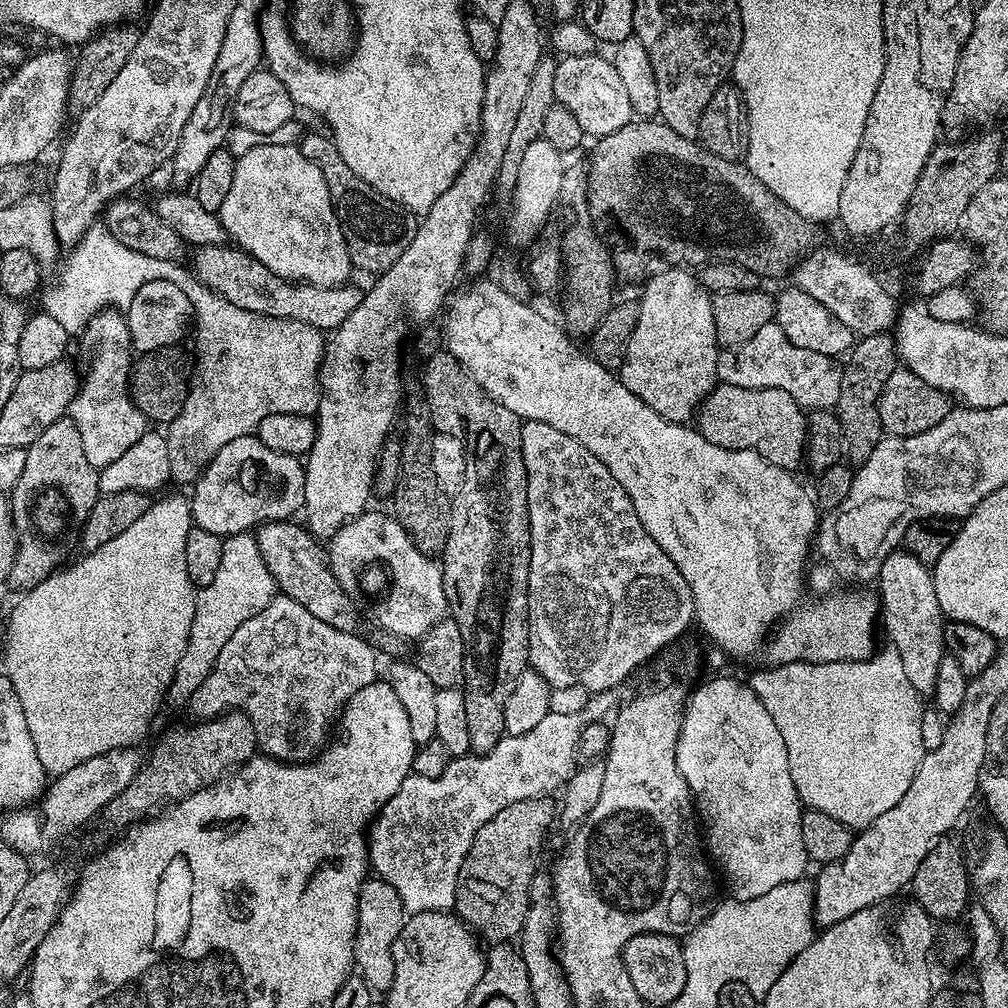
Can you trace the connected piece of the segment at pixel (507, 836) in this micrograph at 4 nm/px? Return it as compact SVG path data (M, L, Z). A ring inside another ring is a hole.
M535 796L522 802L514 802L506 806L506 810L498 810L490 822L486 822L474 834L474 842L466 854L460 867L456 883L455 915L459 916L481 941L495 946L517 939L526 922L528 905L532 898L532 879L538 875L536 863L540 860L540 847L548 836L548 827L554 824L554 808L548 796Z

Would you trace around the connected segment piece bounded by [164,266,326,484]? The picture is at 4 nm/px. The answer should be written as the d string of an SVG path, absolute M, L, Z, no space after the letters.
M186 266L184 267L184 280L188 280L188 284L180 284L180 285L178 285L178 288L180 290L182 290L182 292L184 294L186 294L187 298L190 299L190 304L191 304L191 308L192 308L192 315L193 315L194 331L191 331L189 333L189 336L182 334L181 336L177 337L176 343L172 343L171 346L170 346L170 349L173 352L177 352L177 355L181 356L182 363L185 366L188 366L189 375L191 376L191 378L190 378L190 381L189 381L189 389L188 389L186 402L183 403L183 409L182 409L182 411L179 412L178 418L172 420L171 423L169 423L166 426L166 431L165 431L164 435L167 438L167 450L170 451L170 470L171 470L172 480L175 483L178 482L180 484L186 484L186 483L189 482L189 484L190 484L190 483L193 483L197 479L197 476L198 476L198 473L199 473L199 470L200 470L200 468L199 468L200 464L199 464L199 462L197 464L197 462L195 460L196 454L197 454L198 457L200 457L200 458L203 457L202 459L205 459L206 457L209 457L213 453L220 450L222 448L222 446L226 446L227 442L232 442L236 438L251 435L260 426L262 419L269 417L270 414L302 413L304 415L311 415L312 416L312 415L315 415L319 411L321 390L322 390L322 386L320 384L320 368L321 368L321 362L324 360L324 349L326 347L326 338L325 338L325 335L323 334L323 331L321 329L318 329L316 327L312 327L308 323L298 322L297 319L274 318L272 315L257 314L257 313L250 311L250 310L243 310L242 307L236 306L234 303L226 300L226 298L222 298L222 296L218 295L217 292L210 290L203 282L201 282L199 279L197 279L197 277L195 276L195 273L192 272L192 270L189 267L186 267Z

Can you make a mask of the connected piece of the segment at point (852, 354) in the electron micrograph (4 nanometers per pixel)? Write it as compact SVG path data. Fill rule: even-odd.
M875 332L869 336L861 336L853 343L850 351L847 353L846 361L843 365L844 373L842 374L842 394L838 398L834 409L837 416L840 417L840 430L842 433L843 443L846 445L846 456L853 465L863 464L866 458L874 450L874 446L882 438L882 429L880 426L880 395L886 386L886 378L895 372L898 367L898 353L896 350L896 337L888 332Z

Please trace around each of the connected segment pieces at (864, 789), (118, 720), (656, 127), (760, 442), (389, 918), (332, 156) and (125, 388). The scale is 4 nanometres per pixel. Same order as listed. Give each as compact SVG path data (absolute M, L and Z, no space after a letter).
M893 648L891 652L886 652L876 661L866 664L832 665L820 668L796 665L796 667L782 668L780 671L769 673L761 667L750 677L750 683L754 694L758 694L762 706L766 706L770 718L774 718L774 726L778 726L778 734L782 734L782 742L786 742L786 754L790 758L790 778L794 778L796 793L800 796L801 805L805 809L813 808L822 814L830 814L830 818L842 822L846 827L859 830L868 828L870 822L874 822L874 818L886 814L886 810L890 810L890 806L896 805L901 800L902 794L910 790L910 782L925 753L922 744L922 730L926 717L924 717L924 708L920 705L922 697L916 692L914 686L910 686L910 681L906 678L905 671L902 670L898 650Z
M187 495L168 496L157 504L156 501L149 503L146 514L142 514L142 518L134 522L134 526L126 526L126 530L122 530L118 538L110 538L106 546L81 555L77 564L69 563L63 570L53 572L38 586L27 589L21 595L24 597L13 606L12 613L8 616L8 633L4 636L3 671L14 686L14 694L18 694L18 702L22 702L22 714L26 714L26 726L30 726L30 738L34 738L38 762L42 762L49 777L66 774L66 770L74 770L74 766L90 758L104 756L119 748L139 745L139 740L151 730L156 711L160 704L162 708L165 703L168 687L182 658L182 650L186 650L186 642L190 638L190 622L194 622L197 589L190 582L190 574L186 574L184 557L186 538L193 526L192 505Z
M636 118L631 124L622 126L622 130L614 130L614 134L601 136L595 141L596 149L592 152L592 161L588 164L588 212L598 229L603 235L612 252L613 265L616 275L621 281L643 281L653 272L665 266L703 266L713 260L729 260L735 264L746 266L754 270L760 277L780 276L791 273L801 258L807 257L812 244L813 225L804 216L799 216L786 202L782 202L743 163L727 160L705 148L693 137L674 134L670 126L666 126L659 118Z
M720 382L698 409L698 431L714 446L750 450L774 466L796 470L806 460L808 416L786 390L743 388Z
M379 878L365 879L363 886L358 893L358 918L356 919L356 942L354 945L354 964L358 969L359 975L364 977L369 989L373 993L380 992L386 994L394 982L394 954L392 947L398 938L398 934L404 928L406 913L402 898L398 898L398 890L390 886L388 881Z
M312 132L298 147L306 158L310 158L322 170L326 178L326 186L330 190L332 205L336 217L340 219L340 229L346 238L348 253L357 269L371 274L379 274L390 270L402 254L406 254L406 246L414 242L418 227L417 213L404 208L398 202L386 198L374 186L362 182L346 162L342 162L342 154L338 154L335 143L327 135L319 136Z
M105 310L98 316L93 316L88 322L88 327L82 333L84 339L84 352L88 355L88 373L83 373L80 387L76 389L76 396L72 400L70 419L74 426L78 426L78 434L82 437L82 454L86 454L86 462L97 470L110 466L117 458L122 458L142 434L149 431L150 421L147 416L138 410L138 406L132 400L130 377L134 363L132 339L128 329L128 321L119 311Z

